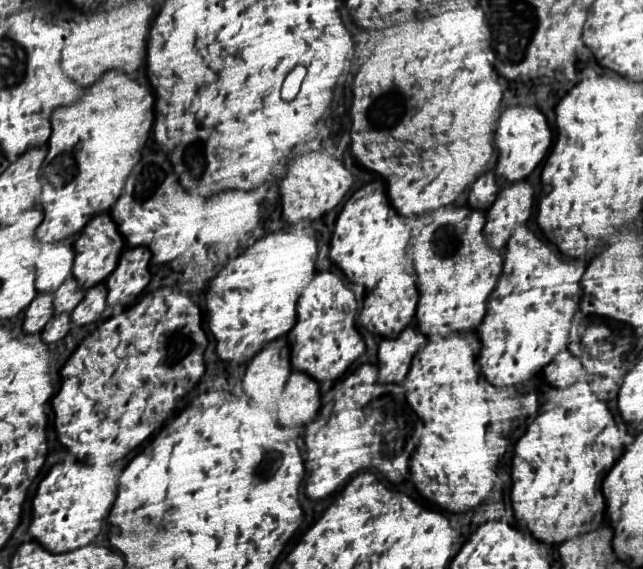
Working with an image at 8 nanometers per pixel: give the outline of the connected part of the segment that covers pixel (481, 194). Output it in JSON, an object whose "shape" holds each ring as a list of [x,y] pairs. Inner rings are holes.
{"shape":[[[485,171],[471,187],[469,191],[469,205],[477,211],[487,211],[495,197],[497,197],[497,191],[499,191],[499,185],[497,185],[497,179],[495,179],[495,173],[493,171]]]}

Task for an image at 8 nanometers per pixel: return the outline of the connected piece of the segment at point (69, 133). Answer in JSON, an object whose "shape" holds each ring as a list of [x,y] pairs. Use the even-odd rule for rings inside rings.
{"shape":[[[119,69],[105,71],[91,87],[87,87],[87,89],[81,93],[81,97],[79,97],[73,105],[57,107],[57,109],[53,111],[53,115],[51,115],[51,137],[49,137],[49,141],[47,141],[47,145],[45,145],[45,149],[47,149],[47,159],[45,159],[45,167],[43,167],[45,185],[43,185],[41,197],[39,197],[39,205],[41,205],[43,213],[45,213],[43,223],[37,227],[37,239],[39,239],[39,243],[53,243],[54,241],[67,239],[67,237],[79,233],[79,231],[87,225],[87,221],[89,221],[93,215],[105,213],[105,211],[111,211],[111,209],[113,209],[113,205],[117,203],[119,195],[123,193],[123,187],[125,187],[125,181],[127,181],[129,173],[133,171],[133,167],[143,158],[142,151],[146,146],[145,143],[147,143],[147,139],[149,139],[149,133],[151,133],[153,125],[155,125],[155,97],[153,97],[153,93],[151,93],[147,87],[143,87],[141,83],[137,83],[135,79],[131,79],[125,71],[119,71]]]}

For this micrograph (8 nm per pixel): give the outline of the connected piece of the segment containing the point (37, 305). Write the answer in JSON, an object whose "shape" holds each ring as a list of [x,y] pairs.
{"shape":[[[39,293],[33,303],[24,310],[23,331],[27,334],[41,332],[53,317],[53,295]]]}

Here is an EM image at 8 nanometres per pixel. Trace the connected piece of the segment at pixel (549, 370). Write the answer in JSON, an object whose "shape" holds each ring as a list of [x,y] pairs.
{"shape":[[[565,349],[555,357],[555,361],[551,365],[545,367],[545,373],[553,387],[569,389],[577,381],[579,369],[581,369],[581,363],[577,361],[577,357],[571,355],[569,349]]]}

